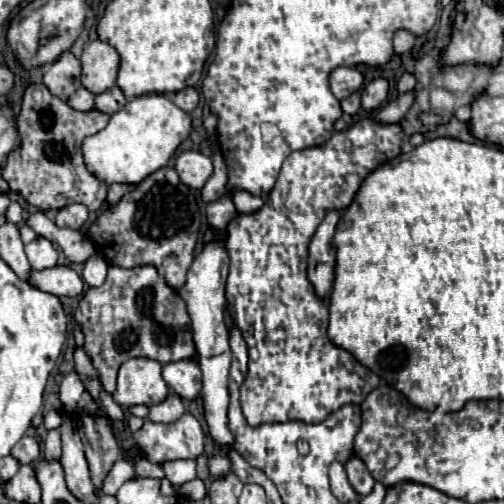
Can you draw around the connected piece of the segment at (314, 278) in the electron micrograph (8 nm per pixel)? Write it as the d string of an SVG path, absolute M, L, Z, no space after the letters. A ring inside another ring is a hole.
M330 211L326 213L324 221L320 223L320 227L316 229L310 247L308 247L308 281L314 285L316 297L320 301L326 299L326 295L332 289L332 281L334 281L334 249L330 245L332 235L336 231L336 223L340 219L338 211Z

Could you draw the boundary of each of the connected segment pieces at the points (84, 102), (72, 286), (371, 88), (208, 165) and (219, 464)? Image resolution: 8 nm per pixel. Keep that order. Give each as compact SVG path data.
M80 87L80 89L68 99L68 103L70 103L74 109L78 109L78 111L90 111L90 109L94 107L94 99L96 99L94 93L90 93L88 89Z
M50 267L50 269L30 269L30 283L40 291L58 295L58 297L78 297L84 289L80 275L72 267Z
M378 77L378 79L370 81L362 93L362 109L364 111L380 109L382 103L386 101L386 95L388 95L388 81L386 79Z
M186 151L178 155L176 171L182 183L186 183L192 189L202 189L208 177L212 175L212 161L200 151Z
M218 447L214 449L214 457L208 459L208 467L210 467L212 477L230 473L230 463L226 463L226 455L218 455Z

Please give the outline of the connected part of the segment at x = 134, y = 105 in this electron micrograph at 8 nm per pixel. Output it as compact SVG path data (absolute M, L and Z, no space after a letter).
M166 95L132 97L122 111L110 117L110 123L82 143L88 169L104 183L140 183L150 173L166 167L178 145L190 135L192 119L186 111L174 107Z

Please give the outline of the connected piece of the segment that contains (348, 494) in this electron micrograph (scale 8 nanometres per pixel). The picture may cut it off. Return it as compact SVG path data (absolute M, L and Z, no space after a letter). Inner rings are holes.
M334 461L330 465L330 489L334 493L334 497L340 501L340 503L348 503L348 501L354 501L358 497L358 493L352 489L352 485L348 483L348 477L346 477L346 471L344 471L344 465Z

